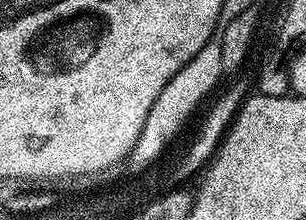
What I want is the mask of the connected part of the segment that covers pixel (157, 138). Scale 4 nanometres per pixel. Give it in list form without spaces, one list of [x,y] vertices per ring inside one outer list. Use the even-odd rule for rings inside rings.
[[[211,43],[205,51],[199,49],[199,53],[195,53],[195,57],[191,57],[191,61],[187,61],[187,65],[183,65],[183,69],[179,69],[179,73],[175,73],[171,81],[167,81],[163,93],[159,93],[155,105],[151,105],[151,113],[147,113],[147,121],[129,151],[133,154],[133,167],[152,167],[153,155],[161,151],[161,143],[165,143],[165,139],[169,139],[169,135],[177,131],[181,119],[189,115],[189,107],[193,107],[199,96],[209,91],[209,83],[217,79],[217,67],[221,67],[221,55],[217,55],[217,47],[213,47]]]

